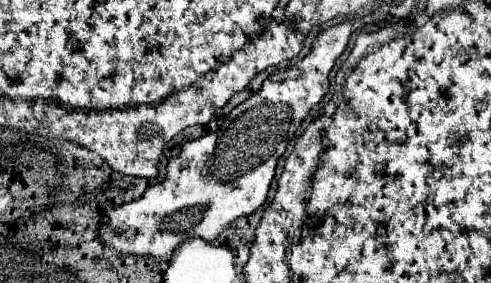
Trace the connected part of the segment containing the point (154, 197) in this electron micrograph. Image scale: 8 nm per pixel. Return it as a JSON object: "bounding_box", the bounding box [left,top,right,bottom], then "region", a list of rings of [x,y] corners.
{"bounding_box":[100,21,354,261],"region":[[[344,21],[340,25],[334,25],[326,31],[322,31],[312,51],[298,61],[294,67],[286,69],[282,75],[280,71],[276,75],[270,75],[262,89],[254,93],[248,101],[236,105],[230,115],[222,119],[222,125],[216,133],[204,135],[200,139],[188,141],[182,145],[182,151],[178,157],[170,159],[168,163],[168,175],[162,183],[148,187],[148,191],[138,199],[124,203],[116,209],[108,211],[108,223],[102,225],[100,237],[116,251],[122,251],[126,255],[140,255],[140,257],[158,257],[168,261],[174,253],[174,249],[184,243],[190,237],[200,237],[206,241],[218,239],[220,231],[230,225],[234,219],[254,213],[268,195],[270,183],[274,179],[278,157],[286,151],[288,139],[296,133],[300,123],[308,117],[312,107],[316,107],[322,97],[328,91],[328,73],[334,67],[336,59],[344,53],[348,41],[350,41],[350,29],[354,33],[354,21]]]}

